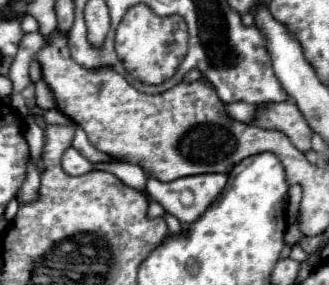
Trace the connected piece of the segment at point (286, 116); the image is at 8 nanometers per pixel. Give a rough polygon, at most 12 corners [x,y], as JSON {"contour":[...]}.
{"contour":[[291,98],[259,106],[251,124],[283,132],[311,148],[313,130]]}

